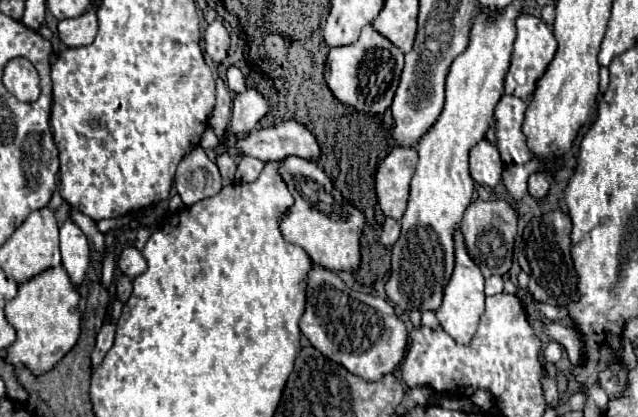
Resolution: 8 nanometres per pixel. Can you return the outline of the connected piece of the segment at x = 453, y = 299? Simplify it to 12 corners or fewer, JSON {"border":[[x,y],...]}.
{"border":[[455,233],[455,269],[437,319],[469,343],[485,309],[483,277]]}

